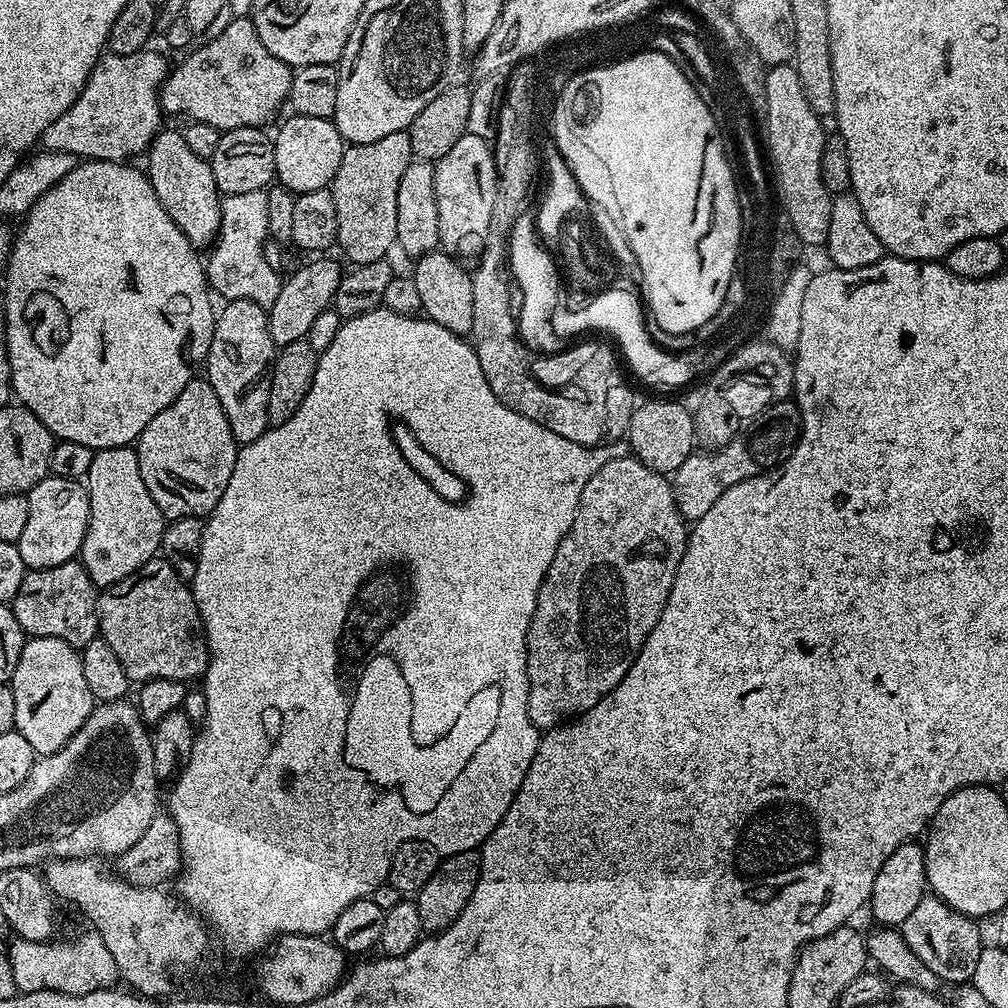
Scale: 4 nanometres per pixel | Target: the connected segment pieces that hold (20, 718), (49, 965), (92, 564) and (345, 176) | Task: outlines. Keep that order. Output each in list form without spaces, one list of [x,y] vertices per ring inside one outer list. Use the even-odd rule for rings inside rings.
[[[58,638],[25,639],[10,687],[14,694],[15,731],[20,732],[40,756],[49,756],[66,746],[94,707],[90,686],[86,686],[86,674],[82,674],[80,652]]]
[[[87,934],[73,944],[47,945],[48,960],[44,960],[43,940],[13,939],[13,944],[7,945],[10,966],[14,970],[14,982],[17,993],[41,992],[42,989],[54,990],[62,994],[90,994],[99,988],[110,988],[117,983],[118,973],[114,958],[110,958],[110,950],[102,942],[102,938],[95,934]]]
[[[135,447],[101,448],[93,451],[90,470],[86,477],[88,490],[88,529],[80,547],[79,563],[90,574],[97,589],[109,588],[111,584],[122,582],[130,574],[139,570],[147,560],[153,559],[160,551],[166,517],[158,510],[146,482],[142,482],[142,470],[138,466]]]
[[[404,130],[386,134],[386,138],[378,138],[378,142],[345,147],[338,174],[334,174],[330,191],[334,198],[334,210],[338,214],[336,244],[344,251],[349,265],[378,262],[389,255],[388,251],[393,251],[398,226],[398,182],[402,182],[402,174],[406,174],[406,166],[411,164],[413,159],[410,138]]]

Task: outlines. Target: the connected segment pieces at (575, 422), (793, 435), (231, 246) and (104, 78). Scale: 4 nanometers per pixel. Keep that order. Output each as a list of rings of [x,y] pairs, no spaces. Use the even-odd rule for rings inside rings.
[[[508,168],[505,172],[503,169],[494,210],[490,214],[488,241],[484,243],[484,251],[478,257],[480,265],[471,269],[474,286],[474,326],[470,333],[470,343],[478,354],[478,362],[482,366],[486,382],[490,382],[490,390],[494,390],[494,394],[503,404],[510,406],[510,410],[521,412],[543,428],[554,430],[554,434],[562,434],[562,438],[570,442],[589,446],[610,444],[627,433],[628,420],[633,411],[631,407],[627,407],[608,412],[608,404],[614,403],[615,400],[621,400],[624,404],[632,400],[631,390],[622,381],[616,380],[615,371],[601,371],[598,376],[600,388],[594,389],[593,392],[584,392],[580,400],[575,400],[572,396],[563,396],[563,391],[539,384],[526,367],[526,359],[524,360],[523,356],[525,353],[518,347],[514,292],[510,287],[508,267],[508,238],[512,235],[513,222],[522,211],[521,205],[516,205],[520,200],[516,192],[524,192],[527,188],[528,180],[518,169]]]
[[[795,399],[777,400],[769,404],[747,427],[737,432],[729,444],[721,444],[711,450],[693,450],[670,476],[676,508],[684,515],[685,521],[700,520],[702,514],[706,514],[706,510],[710,510],[710,506],[714,506],[714,502],[718,502],[718,498],[730,490],[730,486],[738,486],[738,482],[746,478],[763,476],[787,460],[800,441],[803,424],[804,417]]]
[[[266,191],[250,194],[234,194],[224,196],[220,202],[220,229],[213,246],[209,249],[210,256],[206,258],[206,275],[209,287],[217,297],[224,296],[225,301],[249,300],[258,302],[258,306],[269,309],[278,298],[283,284],[281,275],[271,269],[264,256],[264,246],[269,239],[268,223],[266,222]]]
[[[145,50],[134,54],[108,52],[101,56],[88,81],[85,82],[80,96],[45,130],[42,137],[43,147],[49,152],[69,152],[84,160],[124,162],[132,158],[128,156],[136,156],[139,152],[141,155],[152,143],[157,132],[161,131],[160,86],[170,71],[170,64],[167,64],[158,53],[152,51]]]

